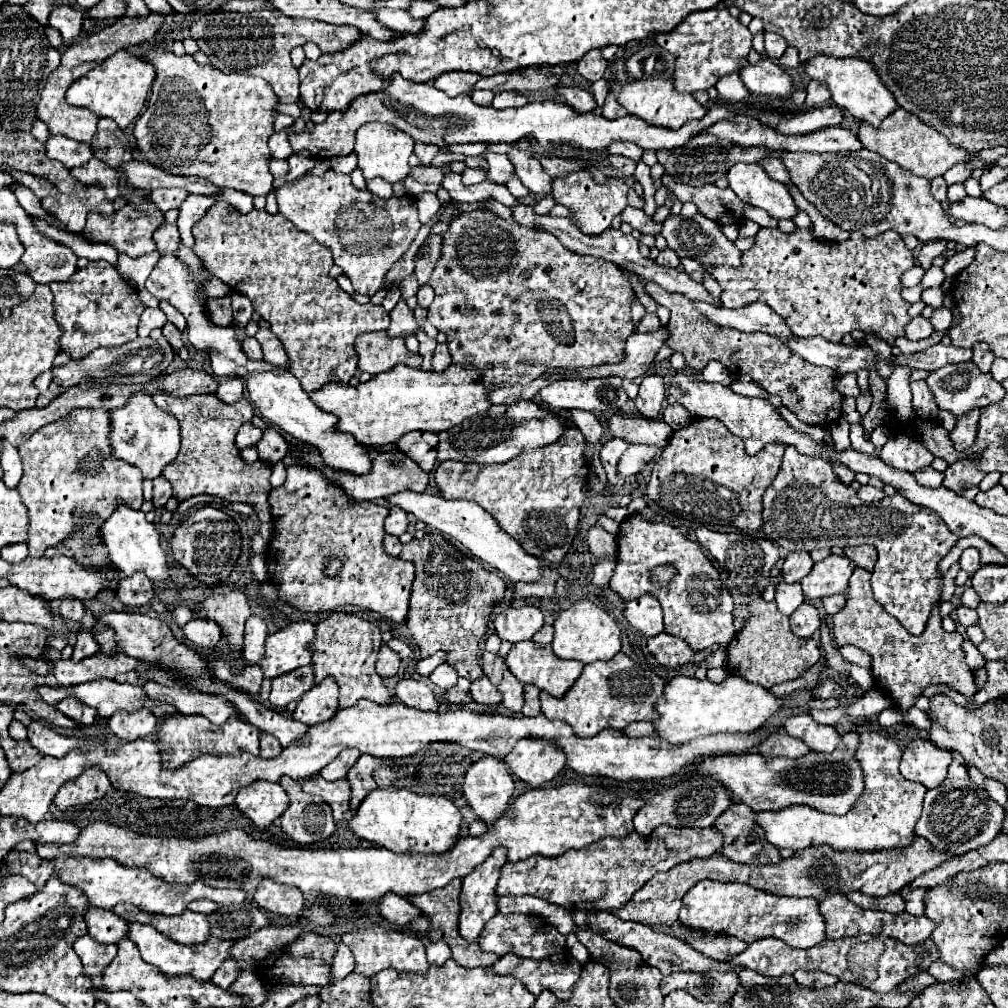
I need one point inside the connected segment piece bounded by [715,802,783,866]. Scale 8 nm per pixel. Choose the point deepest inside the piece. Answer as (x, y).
(745, 842)

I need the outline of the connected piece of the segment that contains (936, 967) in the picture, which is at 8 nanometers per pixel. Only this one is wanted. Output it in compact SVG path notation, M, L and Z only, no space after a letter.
M935 960L935 962L927 968L927 972L929 972L933 978L937 978L937 982L949 982L949 980L961 980L961 978L963 978L963 974L953 972L951 966L945 966L945 962L941 962L941 960Z

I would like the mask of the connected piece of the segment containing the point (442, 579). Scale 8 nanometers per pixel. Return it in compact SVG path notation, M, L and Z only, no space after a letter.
M437 532L425 534L423 540L413 538L411 542L403 544L401 558L415 564L407 628L415 638L421 656L425 658L437 650L447 650L447 664L451 664L459 676L471 682L477 680L483 674L477 660L479 642L487 632L491 606L503 600L503 578L463 556L445 536Z

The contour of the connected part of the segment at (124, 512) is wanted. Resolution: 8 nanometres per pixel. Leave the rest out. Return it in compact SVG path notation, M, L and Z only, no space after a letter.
M119 504L117 510L101 524L101 540L103 546L109 552L111 562L125 572L125 576L133 574L135 570L145 572L153 582L161 582L169 576L167 572L167 558L159 544L159 532L151 522L145 520L145 514L141 510L133 510L127 504Z

